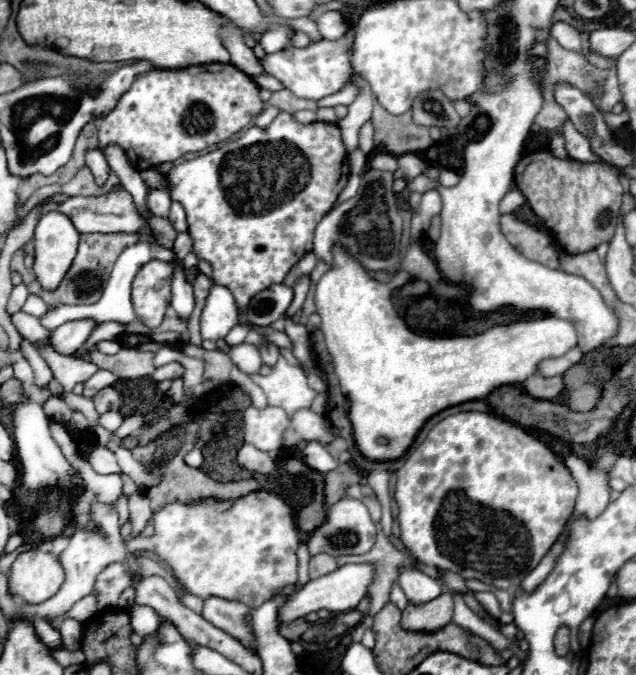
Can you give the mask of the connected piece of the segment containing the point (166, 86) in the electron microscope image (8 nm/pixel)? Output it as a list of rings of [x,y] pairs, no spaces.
[[[206,64],[192,66],[184,70],[148,70],[136,76],[132,88],[120,98],[116,108],[104,116],[98,128],[98,148],[116,144],[124,148],[130,162],[138,170],[148,170],[164,162],[174,162],[190,152],[202,152],[214,142],[226,142],[230,136],[248,126],[260,112],[264,102],[260,98],[260,88],[246,72],[232,64]]]

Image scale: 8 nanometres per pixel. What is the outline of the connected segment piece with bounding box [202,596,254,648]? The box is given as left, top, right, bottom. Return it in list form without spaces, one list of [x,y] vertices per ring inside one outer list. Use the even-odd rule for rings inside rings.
[[[210,596],[202,604],[202,616],[208,622],[212,622],[214,626],[218,626],[220,630],[238,638],[248,648],[254,648],[254,644],[252,644],[254,632],[252,632],[248,606],[244,606],[240,602],[230,602],[224,598]]]

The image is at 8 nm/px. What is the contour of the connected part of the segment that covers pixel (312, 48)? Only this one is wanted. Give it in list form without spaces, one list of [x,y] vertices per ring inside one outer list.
[[[344,34],[338,40],[326,40],[324,38],[318,42],[312,42],[306,48],[288,46],[280,52],[268,54],[262,60],[262,66],[264,66],[266,74],[276,76],[284,84],[284,88],[288,88],[298,98],[320,100],[328,94],[342,90],[348,84],[356,84],[356,80],[354,80],[356,72],[352,68],[352,44],[354,44],[354,36]]]

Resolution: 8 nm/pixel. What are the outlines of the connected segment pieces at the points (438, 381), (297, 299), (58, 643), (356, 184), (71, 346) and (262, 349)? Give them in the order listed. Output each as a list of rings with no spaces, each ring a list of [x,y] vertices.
[[[336,250],[334,266],[316,284],[316,310],[320,310],[320,330],[324,332],[326,348],[334,360],[334,372],[340,380],[342,394],[350,400],[350,422],[354,426],[354,440],[368,460],[388,462],[398,460],[412,446],[416,434],[434,414],[470,400],[482,400],[492,390],[506,384],[522,384],[526,378],[540,372],[542,360],[564,356],[574,348],[576,330],[570,322],[554,316],[516,320],[510,324],[496,324],[482,334],[428,338],[412,332],[398,316],[392,304],[392,284],[382,284],[370,278],[358,262],[352,262],[344,250]]]
[[[306,274],[306,276],[300,276],[298,280],[296,280],[296,284],[294,284],[294,300],[292,300],[292,304],[290,304],[290,308],[288,308],[288,316],[294,316],[300,308],[302,308],[302,304],[304,304],[304,298],[306,298],[306,294],[308,294],[308,288],[310,288],[310,276]]]
[[[30,618],[30,620],[32,620],[32,624],[34,624],[34,628],[36,628],[36,634],[40,634],[40,640],[42,640],[48,648],[52,648],[52,650],[62,648],[62,636],[60,636],[58,628],[50,626],[50,622],[46,622],[46,620],[34,620],[34,618]]]
[[[352,174],[352,176],[350,176],[350,180],[348,180],[348,184],[346,184],[346,188],[342,190],[342,194],[340,194],[340,198],[338,198],[338,202],[336,202],[336,204],[344,202],[344,200],[348,200],[348,198],[352,198],[352,196],[356,196],[358,188],[360,188],[360,176]]]
[[[92,318],[66,322],[52,332],[52,347],[62,354],[74,354],[90,338],[96,326],[98,322],[94,322]]]
[[[262,340],[262,344],[258,346],[258,352],[262,356],[262,362],[268,364],[268,366],[274,366],[278,356],[280,356],[280,348],[274,342],[268,342],[268,340]]]

